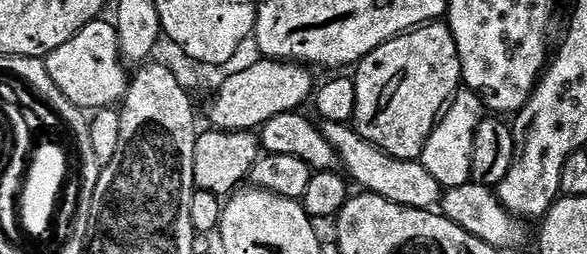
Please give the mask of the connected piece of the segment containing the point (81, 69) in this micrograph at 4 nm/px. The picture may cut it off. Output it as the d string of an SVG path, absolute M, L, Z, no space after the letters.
M102 21L89 23L87 27L77 31L67 43L60 45L60 49L47 55L44 60L48 77L58 90L58 94L75 108L87 107L90 113L121 104L128 86L128 71L127 75L125 71L127 68L120 67L119 60L114 55L115 60L108 52L102 51L102 34L106 29L108 31L107 24L105 27Z

